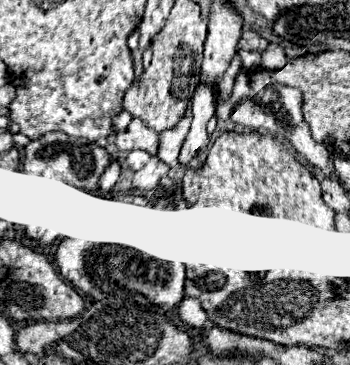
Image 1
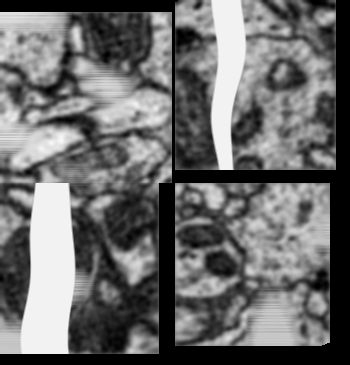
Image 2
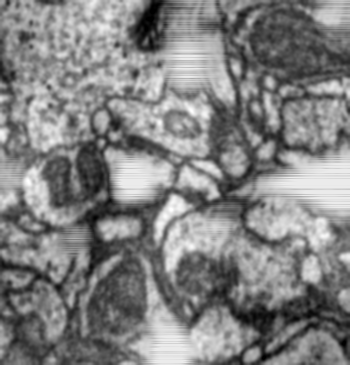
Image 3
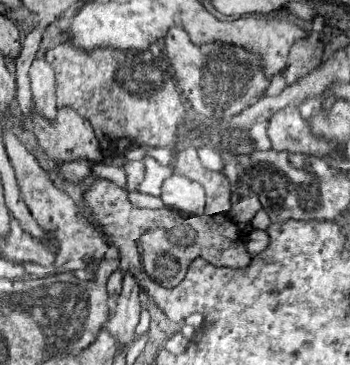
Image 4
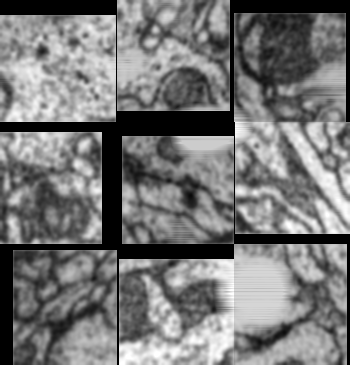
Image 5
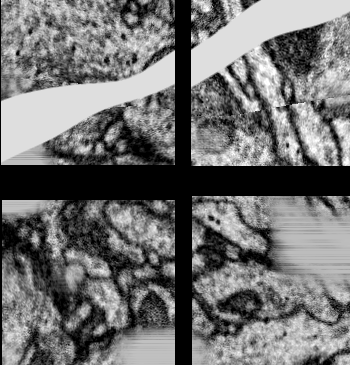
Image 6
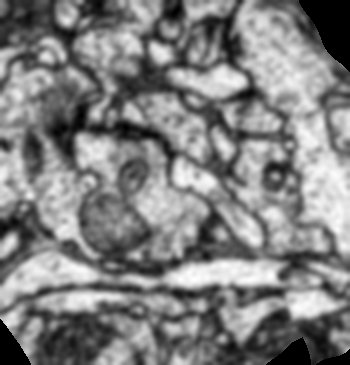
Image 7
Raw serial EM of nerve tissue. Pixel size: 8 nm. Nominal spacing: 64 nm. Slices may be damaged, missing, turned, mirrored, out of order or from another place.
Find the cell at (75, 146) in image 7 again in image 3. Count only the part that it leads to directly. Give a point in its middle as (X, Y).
(178, 128)

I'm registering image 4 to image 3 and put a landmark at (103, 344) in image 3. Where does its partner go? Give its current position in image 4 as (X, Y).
(249, 35)

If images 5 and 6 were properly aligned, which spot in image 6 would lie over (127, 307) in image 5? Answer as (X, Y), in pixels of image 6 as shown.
(155, 321)

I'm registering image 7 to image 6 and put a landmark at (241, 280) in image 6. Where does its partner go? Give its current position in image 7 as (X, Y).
(253, 184)

